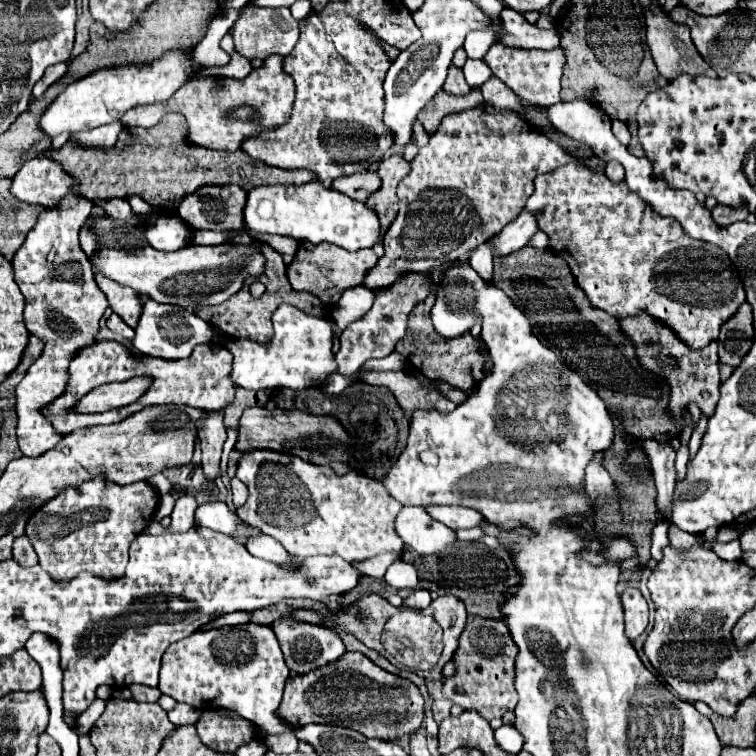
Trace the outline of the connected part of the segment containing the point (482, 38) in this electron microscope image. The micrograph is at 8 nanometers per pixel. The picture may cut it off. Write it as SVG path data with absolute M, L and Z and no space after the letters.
M492 30L488 32L470 32L468 40L464 42L464 50L468 58L484 58L484 52L496 42L496 36L492 36Z

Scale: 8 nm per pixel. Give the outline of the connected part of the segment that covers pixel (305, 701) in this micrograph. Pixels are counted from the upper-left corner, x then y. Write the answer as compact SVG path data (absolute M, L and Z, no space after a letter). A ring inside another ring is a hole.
M346 652L336 662L316 672L288 678L284 700L276 714L294 730L306 724L318 724L318 720L322 720L326 724L354 728L366 738L396 740L420 728L424 720L424 698L410 680L378 668L360 652ZM324 708L328 708L328 712Z

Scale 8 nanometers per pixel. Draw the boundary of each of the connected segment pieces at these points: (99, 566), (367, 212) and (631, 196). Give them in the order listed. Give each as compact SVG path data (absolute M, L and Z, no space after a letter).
M100 476L84 482L80 488L60 492L32 516L26 536L32 540L40 558L40 566L56 580L72 580L76 572L90 570L100 576L120 576L128 564L128 548L132 540L148 526L158 506L158 494L146 482L128 486L108 484Z
M318 180L292 186L258 186L248 192L246 208L244 208L244 226L258 234L280 234L290 236L296 242L310 244L336 244L348 252L356 252L362 248L372 248L382 242L384 234L380 230L378 212L368 208L364 202L352 200L334 188L322 186Z
M566 164L566 166L556 168L556 172L548 172L548 174L544 174L544 176L538 176L538 178L536 178L536 190L534 190L534 194L528 198L524 210L530 212L530 214L534 214L534 216L536 216L538 212L542 212L542 214L536 216L536 222L538 222L538 228L540 228L540 230L548 236L548 240L550 240L548 248L550 248L556 256L560 256L560 258L564 258L564 260L568 262L576 286L580 286L580 288L584 290L584 294L590 298L590 302L592 302L594 308L600 308L600 310L604 310L604 312L608 312L610 316L616 316L616 318L638 316L638 314L644 312L644 314L648 314L648 316L652 316L654 320L662 322L664 326L668 326L668 328L670 328L688 348L692 348L692 350L702 350L702 348L708 346L712 340L718 340L718 334L720 334L722 324L724 324L728 318L732 318L732 316L736 314L736 310L746 302L746 292L744 292L744 284L742 284L740 272L738 272L738 268L732 264L732 260L728 258L728 254L726 254L722 248L716 248L714 244L708 244L708 242L700 242L700 240L690 238L674 218L664 218L664 216L660 216L660 214L658 214L650 204L646 204L638 194L630 192L628 186L626 186L626 182L614 184L614 182L610 182L610 180L606 178L604 172L594 172L594 170L590 170L590 168L582 166L582 164Z

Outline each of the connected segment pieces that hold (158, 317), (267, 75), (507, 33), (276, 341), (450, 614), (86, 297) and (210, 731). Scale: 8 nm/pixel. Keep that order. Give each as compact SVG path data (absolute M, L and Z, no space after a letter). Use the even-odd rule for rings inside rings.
M144 298L144 312L136 326L136 336L132 338L132 346L142 356L152 358L164 358L164 360L182 360L188 358L194 350L194 346L210 342L212 340L212 326L198 318L196 314L190 314L188 310L180 306L170 304L158 304L154 300Z
M270 56L264 60L264 66L252 70L244 80L222 78L220 84L212 80L212 76L196 78L192 84L186 84L172 96L166 106L186 116L188 122L188 142L194 146L204 146L210 150L238 150L246 138L258 136L268 128L282 126L290 120L296 86L294 80L282 70L282 56ZM250 106L252 116L248 120L240 120L234 116L236 108Z
M502 10L500 26L502 26L500 44L508 48L552 50L560 44L560 36L556 30L540 30L538 26L528 24L524 16L512 10Z
M282 304L274 312L274 336L270 342L260 344L254 340L228 340L224 346L232 352L232 380L236 386L246 390L306 390L310 386L320 386L331 374L338 371L338 364L332 354L334 328L328 318L312 316L296 306Z
M444 594L444 596L434 598L430 614L440 624L440 636L444 638L444 646L442 642L442 651L444 648L444 652L440 652L440 658L438 658L438 664L436 664L438 670L434 668L434 670L428 670L428 672L418 672L426 680L440 678L440 668L444 666L444 660L452 658L454 650L458 648L458 638L460 638L460 634L462 634L462 630L468 622L466 608L464 608L462 600L456 598L454 594Z
M74 194L64 196L56 208L40 214L38 224L28 232L12 260L14 280L26 300L26 328L30 334L44 340L44 356L30 366L22 382L16 386L18 444L24 456L42 456L62 440L62 434L54 430L42 410L66 392L68 364L82 348L96 344L100 330L98 322L108 308L108 300L94 280L92 264L78 244L78 232L90 212L90 200Z
M204 712L196 728L200 740L216 752L236 752L238 746L256 738L254 724L240 716L224 718L216 712Z

